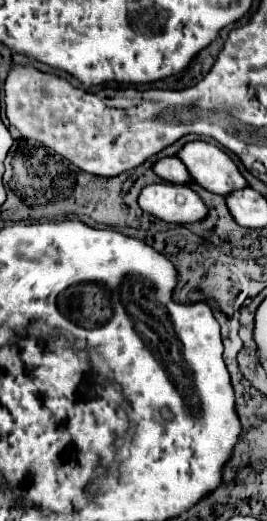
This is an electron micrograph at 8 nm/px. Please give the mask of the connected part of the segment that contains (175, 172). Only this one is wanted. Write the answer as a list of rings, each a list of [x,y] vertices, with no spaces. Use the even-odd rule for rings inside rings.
[[[165,157],[165,159],[159,159],[155,165],[153,165],[153,171],[163,177],[165,181],[169,183],[179,183],[179,185],[187,185],[191,183],[191,175],[185,167],[185,163],[179,161],[179,157]]]

